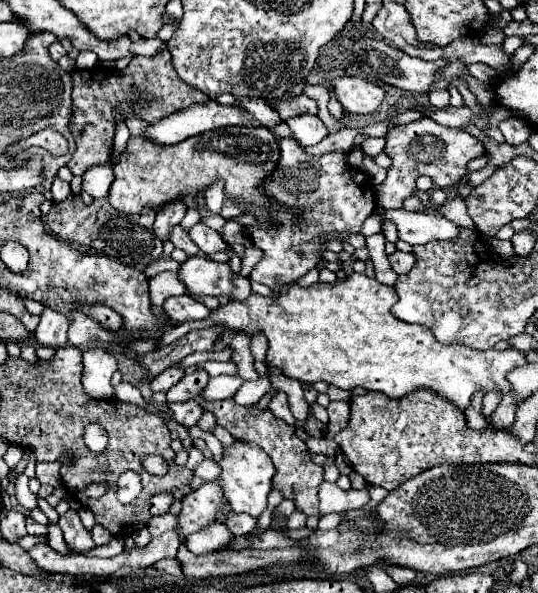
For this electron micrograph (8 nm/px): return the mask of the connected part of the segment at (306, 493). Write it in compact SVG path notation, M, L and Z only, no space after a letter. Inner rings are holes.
M198 397L198 401L204 409L208 409L216 415L218 425L226 427L236 441L254 443L254 445L262 447L266 451L266 455L270 455L270 459L276 467L274 487L278 491L282 491L284 499L292 499L296 503L296 511L302 511L308 517L312 517L312 515L320 517L318 487L324 481L324 469L310 461L304 441L294 435L294 427L290 427L288 423L276 419L270 411L258 411L256 407L242 407L242 405L236 405L232 399L202 401L202 397Z

